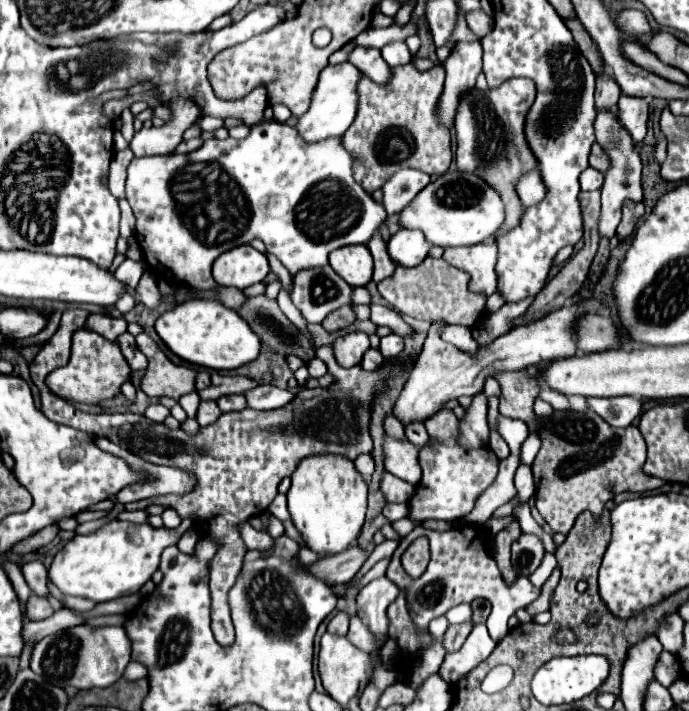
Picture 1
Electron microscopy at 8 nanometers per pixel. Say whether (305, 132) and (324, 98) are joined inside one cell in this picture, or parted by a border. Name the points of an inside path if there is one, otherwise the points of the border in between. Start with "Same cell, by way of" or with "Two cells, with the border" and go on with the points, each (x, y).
Same cell, by way of (310, 134)

